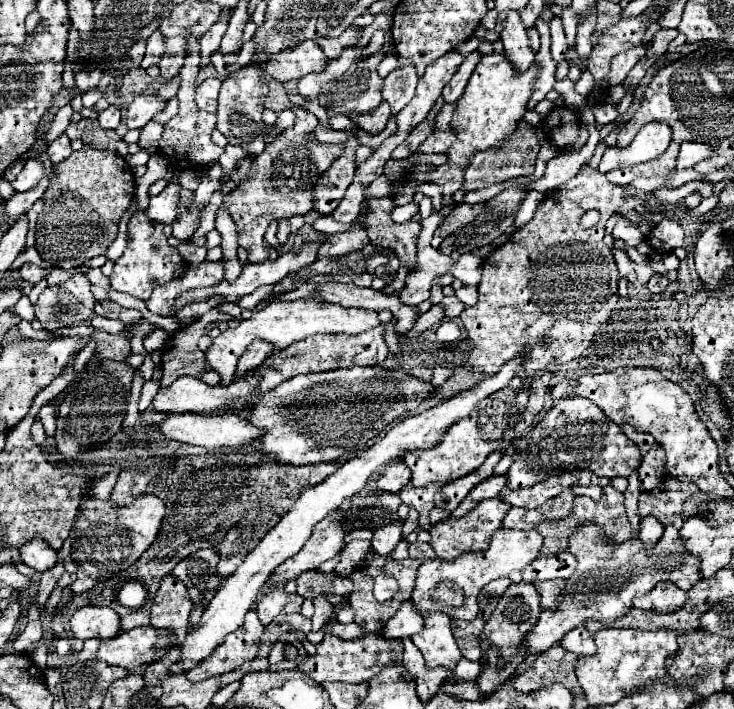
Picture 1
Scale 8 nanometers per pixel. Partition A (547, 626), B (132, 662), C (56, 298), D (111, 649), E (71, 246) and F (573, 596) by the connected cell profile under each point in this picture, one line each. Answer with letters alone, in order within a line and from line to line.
A F
B D
C
E

